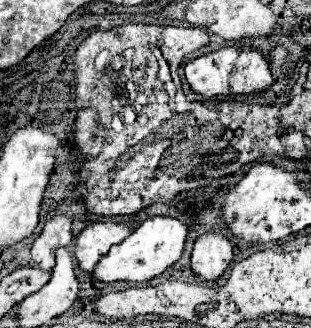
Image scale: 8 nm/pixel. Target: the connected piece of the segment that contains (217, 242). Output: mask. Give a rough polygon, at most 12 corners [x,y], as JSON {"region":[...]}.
{"region":[[208,232],[192,250],[192,274],[218,280],[232,262],[230,240]]}

